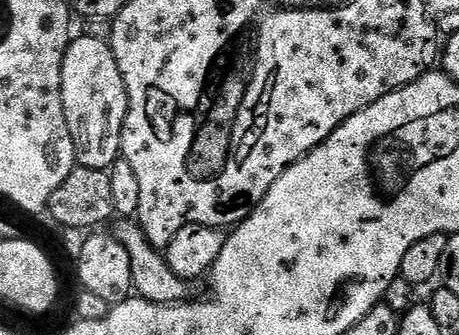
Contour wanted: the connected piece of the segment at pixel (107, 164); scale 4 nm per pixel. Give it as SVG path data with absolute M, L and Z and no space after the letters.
M79 36L69 43L62 62L62 106L70 134L74 138L77 165L90 170L107 170L122 156L120 131L124 128L124 119L128 113L128 91L122 82L111 43L107 39L99 40L96 36Z

